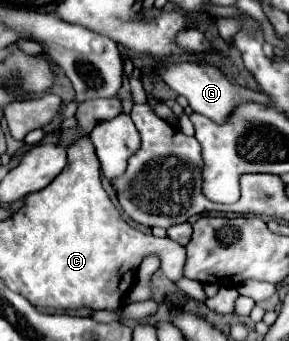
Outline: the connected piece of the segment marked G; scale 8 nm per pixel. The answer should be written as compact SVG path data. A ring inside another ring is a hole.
M162 63L164 69L160 71L160 77L178 93L178 95L184 95L190 103L190 107L212 119L214 123L224 123L228 121L230 113L234 113L234 109L240 105L240 103L253 102L268 102L268 97L262 95L262 92L250 91L246 87L240 87L236 83L232 83L220 69L212 67L212 65L194 65L194 63Z

